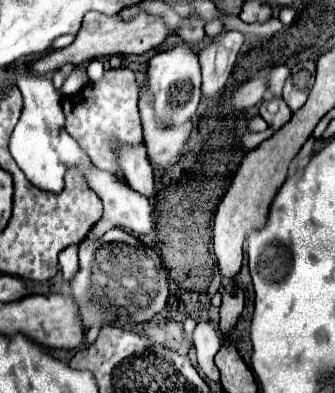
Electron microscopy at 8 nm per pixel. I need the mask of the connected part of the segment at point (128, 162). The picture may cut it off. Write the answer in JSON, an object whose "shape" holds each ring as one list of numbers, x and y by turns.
{"shape":[[121,147,119,149,119,161,121,169,125,173,125,181,131,189,145,197,155,195,155,183,153,183,153,167,147,161,145,147]]}

